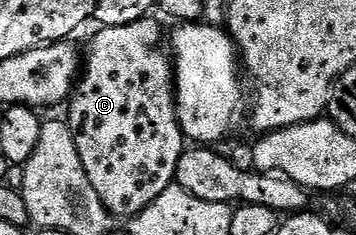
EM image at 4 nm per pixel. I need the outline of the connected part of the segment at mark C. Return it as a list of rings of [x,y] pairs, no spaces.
[[[147,18],[140,22],[132,22],[128,26],[99,27],[97,31],[98,33],[90,40],[90,53],[87,56],[85,53],[84,56],[84,71],[81,73],[80,79],[77,81],[72,93],[72,99],[69,101],[69,104],[71,104],[68,123],[72,130],[72,138],[76,142],[76,150],[80,154],[80,162],[88,174],[88,182],[92,182],[92,190],[96,190],[100,202],[104,202],[107,212],[115,218],[121,218],[121,216],[133,218],[140,215],[148,206],[152,206],[152,202],[156,202],[156,198],[160,198],[160,194],[164,194],[164,190],[168,190],[170,185],[174,183],[176,162],[180,162],[184,151],[182,127],[178,121],[178,97],[176,95],[174,65],[171,57],[167,53],[165,56],[154,45],[160,43],[162,40],[162,28],[154,21],[154,18]]]

